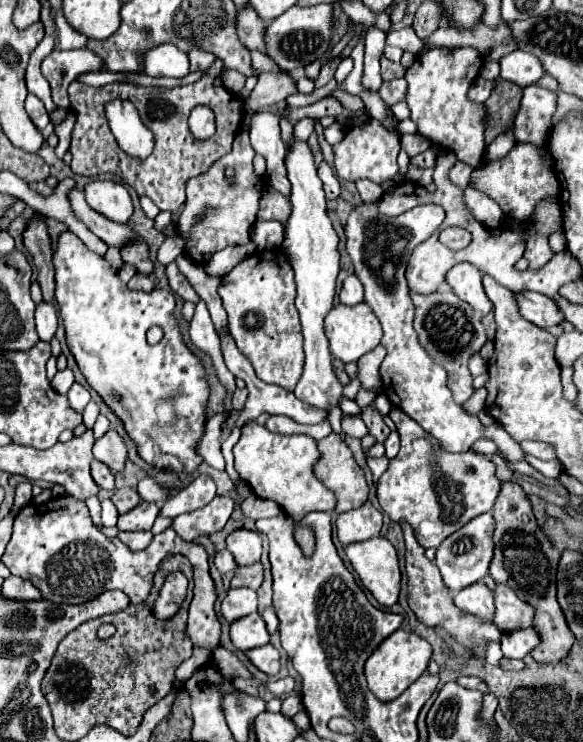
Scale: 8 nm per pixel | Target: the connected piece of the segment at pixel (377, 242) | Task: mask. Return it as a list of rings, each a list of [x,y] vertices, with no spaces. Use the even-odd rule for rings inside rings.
[[[362,205],[354,209],[346,223],[346,251],[356,269],[356,277],[364,285],[364,303],[378,317],[384,337],[382,345],[386,347],[386,359],[382,361],[380,375],[384,383],[384,393],[392,405],[400,407],[406,415],[422,425],[426,433],[440,441],[444,451],[468,451],[478,439],[494,441],[509,462],[525,460],[520,444],[515,442],[502,425],[484,425],[476,415],[460,407],[452,391],[448,391],[448,373],[442,365],[436,365],[420,345],[416,331],[412,327],[414,305],[408,295],[408,285],[404,279],[406,263],[414,247],[426,241],[444,219],[406,219],[406,217],[384,217],[378,213],[376,205]]]

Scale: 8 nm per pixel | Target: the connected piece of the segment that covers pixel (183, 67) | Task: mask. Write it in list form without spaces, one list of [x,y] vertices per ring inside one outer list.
[[[162,43],[156,47],[150,47],[142,59],[140,59],[142,67],[144,67],[144,75],[150,77],[184,77],[188,75],[188,57],[170,43]]]

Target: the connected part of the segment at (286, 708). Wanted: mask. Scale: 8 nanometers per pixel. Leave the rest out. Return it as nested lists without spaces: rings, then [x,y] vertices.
[[[288,695],[288,697],[282,701],[282,709],[280,709],[280,713],[282,713],[284,717],[294,717],[300,709],[302,709],[300,697],[298,697],[298,695]]]

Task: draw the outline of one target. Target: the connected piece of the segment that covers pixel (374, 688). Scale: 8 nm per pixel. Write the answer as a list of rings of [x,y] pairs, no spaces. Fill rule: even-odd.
[[[398,629],[392,637],[386,637],[380,643],[380,649],[376,649],[376,653],[372,653],[364,665],[364,675],[366,675],[370,691],[380,701],[396,699],[426,671],[430,655],[432,655],[432,647],[426,639],[418,637],[416,633],[408,633],[408,631]]]

